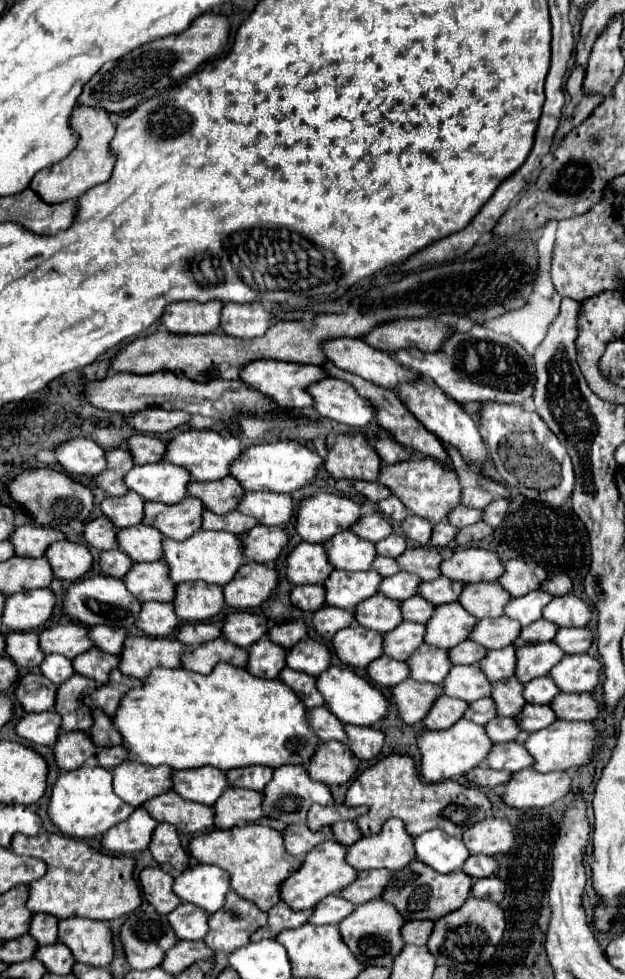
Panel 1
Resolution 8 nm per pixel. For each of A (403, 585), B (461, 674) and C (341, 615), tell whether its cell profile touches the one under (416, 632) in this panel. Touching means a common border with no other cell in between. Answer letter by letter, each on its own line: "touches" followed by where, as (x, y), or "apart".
A: apart
B: apart
C: apart

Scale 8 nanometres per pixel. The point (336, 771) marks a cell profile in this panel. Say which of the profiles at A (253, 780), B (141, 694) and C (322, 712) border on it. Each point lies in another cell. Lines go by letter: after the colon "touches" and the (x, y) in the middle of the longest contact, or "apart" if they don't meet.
A: apart
B: touches (314, 752)
C: touches (335, 740)

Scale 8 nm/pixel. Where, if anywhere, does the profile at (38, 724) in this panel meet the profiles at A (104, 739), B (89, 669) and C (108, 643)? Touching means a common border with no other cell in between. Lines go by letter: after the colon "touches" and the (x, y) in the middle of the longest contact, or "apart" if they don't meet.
A: apart
B: apart
C: apart

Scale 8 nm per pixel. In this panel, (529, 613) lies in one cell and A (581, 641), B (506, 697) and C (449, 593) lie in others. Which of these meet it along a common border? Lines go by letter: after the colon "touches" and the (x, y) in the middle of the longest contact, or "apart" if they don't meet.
A: apart
B: apart
C: apart

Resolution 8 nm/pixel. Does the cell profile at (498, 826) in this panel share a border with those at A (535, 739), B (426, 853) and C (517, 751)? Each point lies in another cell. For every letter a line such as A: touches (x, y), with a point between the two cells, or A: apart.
A: apart
B: touches (466, 845)
C: apart

